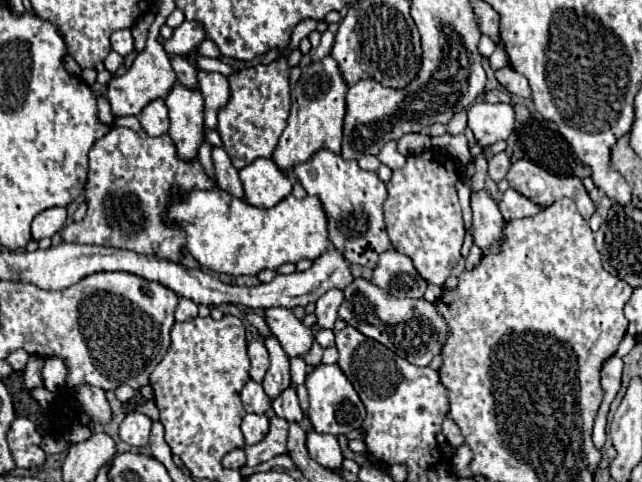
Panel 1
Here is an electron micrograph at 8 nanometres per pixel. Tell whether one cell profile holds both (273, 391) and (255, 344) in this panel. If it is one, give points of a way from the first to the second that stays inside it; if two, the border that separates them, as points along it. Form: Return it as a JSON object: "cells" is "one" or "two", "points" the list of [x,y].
{"cells":"two","points":[[261,384],[270,367],[269,352],[266,350],[264,340]]}

